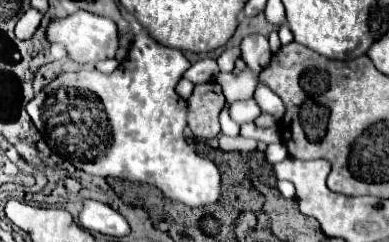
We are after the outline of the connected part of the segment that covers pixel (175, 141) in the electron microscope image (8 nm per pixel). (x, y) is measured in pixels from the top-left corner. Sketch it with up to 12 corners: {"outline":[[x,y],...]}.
{"outline":[[146,30],[118,70],[26,104],[58,156],[188,206],[220,172],[184,140],[190,62]]}

